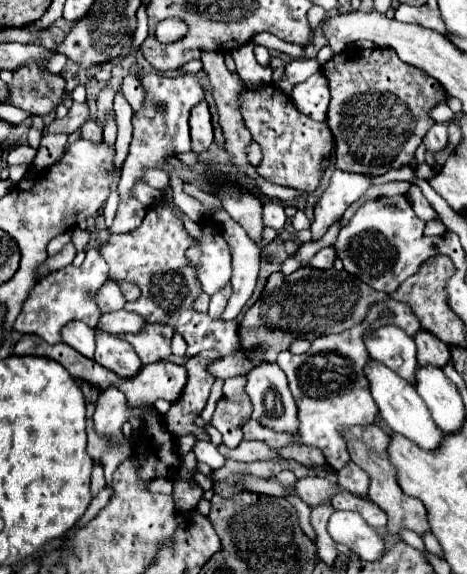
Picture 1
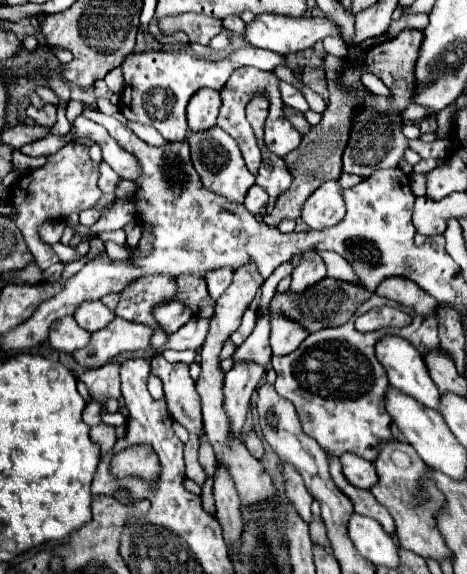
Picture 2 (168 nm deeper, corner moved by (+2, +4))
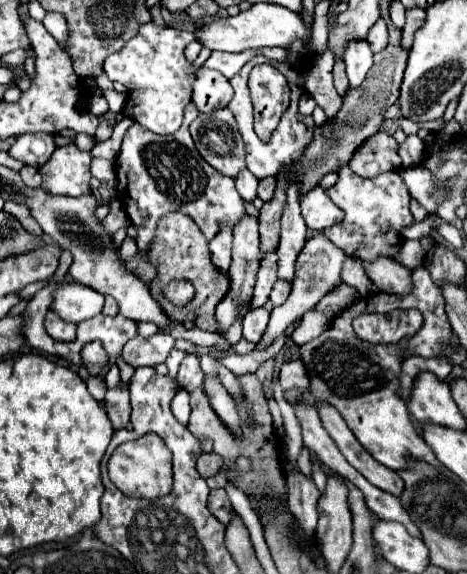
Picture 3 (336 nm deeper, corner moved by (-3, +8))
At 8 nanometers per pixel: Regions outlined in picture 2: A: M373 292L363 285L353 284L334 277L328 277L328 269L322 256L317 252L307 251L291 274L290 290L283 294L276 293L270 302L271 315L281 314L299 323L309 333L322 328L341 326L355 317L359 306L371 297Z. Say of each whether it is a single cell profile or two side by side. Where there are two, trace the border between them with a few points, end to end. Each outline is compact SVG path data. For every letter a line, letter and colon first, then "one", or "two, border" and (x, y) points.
A: two, border (327, 277), (325, 276), (311, 287), (299, 293), (293, 294), (290, 290)

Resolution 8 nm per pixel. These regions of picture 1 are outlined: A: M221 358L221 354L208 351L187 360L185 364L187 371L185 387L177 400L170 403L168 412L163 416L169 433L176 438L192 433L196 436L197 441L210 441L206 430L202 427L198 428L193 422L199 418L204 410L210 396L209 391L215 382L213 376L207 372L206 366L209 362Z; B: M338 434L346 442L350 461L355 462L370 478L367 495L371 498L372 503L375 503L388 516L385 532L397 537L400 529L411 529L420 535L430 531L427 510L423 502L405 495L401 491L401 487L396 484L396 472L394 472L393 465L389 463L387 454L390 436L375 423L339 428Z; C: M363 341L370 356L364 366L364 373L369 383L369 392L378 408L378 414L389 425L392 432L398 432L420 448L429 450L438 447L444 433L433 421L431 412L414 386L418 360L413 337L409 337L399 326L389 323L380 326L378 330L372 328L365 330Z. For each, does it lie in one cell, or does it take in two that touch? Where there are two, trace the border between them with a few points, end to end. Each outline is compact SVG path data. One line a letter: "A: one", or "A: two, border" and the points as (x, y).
A: one
B: one
C: two, border (370, 358), (374, 357), (380, 360), (404, 379), (413, 383)

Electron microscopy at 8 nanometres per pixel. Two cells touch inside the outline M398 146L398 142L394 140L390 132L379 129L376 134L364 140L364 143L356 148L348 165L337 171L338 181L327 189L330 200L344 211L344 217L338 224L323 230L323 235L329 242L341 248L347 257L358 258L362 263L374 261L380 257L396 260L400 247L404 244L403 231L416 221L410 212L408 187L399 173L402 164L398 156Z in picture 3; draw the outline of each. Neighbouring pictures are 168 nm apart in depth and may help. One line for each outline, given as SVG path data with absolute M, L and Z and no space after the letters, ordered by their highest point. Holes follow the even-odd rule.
M379 129L356 148L347 166L361 178L374 178L384 172L399 171L402 164L398 146L390 132Z
M344 166L337 172L338 181L327 189L327 193L330 200L344 211L344 217L338 224L323 230L324 237L328 238L329 242L332 242L338 248L341 248L347 254L347 257L358 258L362 263L374 261L380 257L396 260L400 247L404 244L403 231L416 221L412 216L412 212L410 212L408 187L400 177L399 171L384 172L374 178L361 178L361 176L351 172L349 166Z

